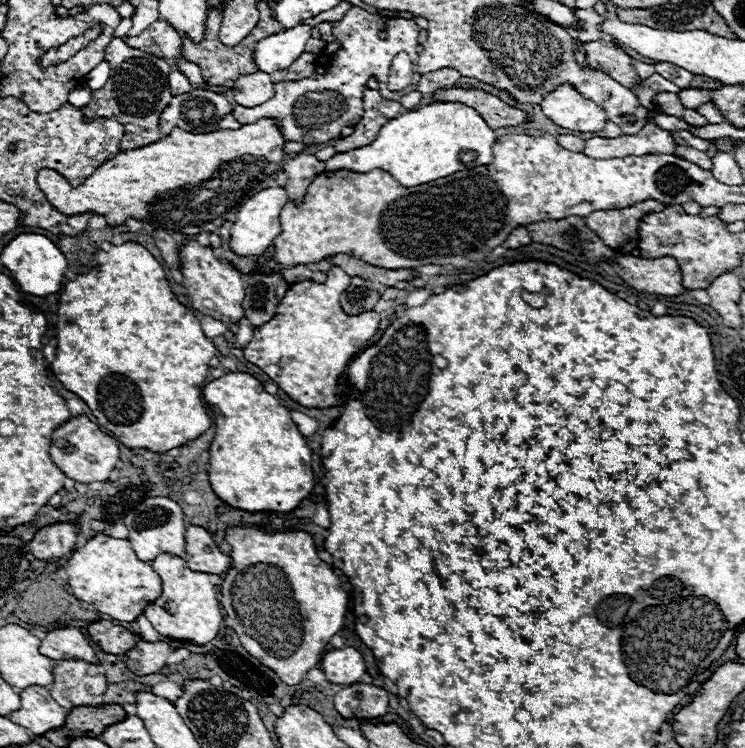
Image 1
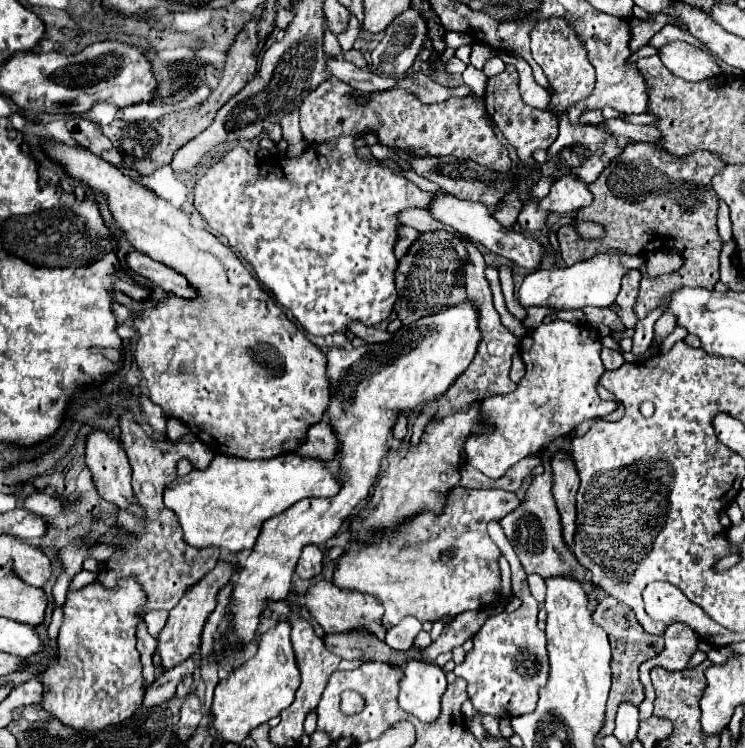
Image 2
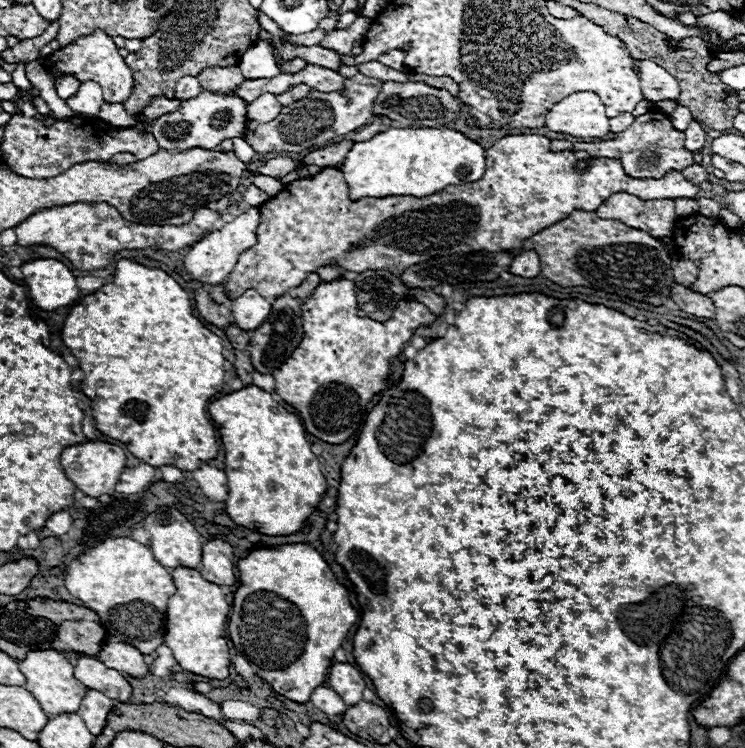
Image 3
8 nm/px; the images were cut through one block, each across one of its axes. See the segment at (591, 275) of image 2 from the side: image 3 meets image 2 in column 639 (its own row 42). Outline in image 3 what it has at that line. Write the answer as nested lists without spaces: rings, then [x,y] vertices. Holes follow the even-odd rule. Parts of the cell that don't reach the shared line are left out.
[[[256,40],[252,48],[248,48],[240,60],[240,70],[246,80],[258,80],[258,78],[272,78],[280,74],[280,68],[274,60],[272,46],[264,40]]]

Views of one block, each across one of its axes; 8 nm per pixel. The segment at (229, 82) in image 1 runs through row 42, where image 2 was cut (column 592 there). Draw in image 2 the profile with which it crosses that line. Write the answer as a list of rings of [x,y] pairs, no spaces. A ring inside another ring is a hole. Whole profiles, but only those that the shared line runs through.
[[[628,142],[618,160],[612,160],[598,180],[590,184],[592,204],[580,208],[576,214],[578,222],[598,222],[604,226],[606,240],[584,240],[571,226],[563,226],[558,232],[560,254],[566,266],[584,262],[590,256],[606,250],[622,250],[626,254],[650,254],[654,250],[672,250],[684,256],[684,268],[662,276],[662,292],[646,292],[642,308],[636,308],[638,318],[644,318],[650,310],[658,308],[662,300],[674,288],[714,288],[720,280],[720,240],[716,228],[718,196],[712,190],[712,176],[722,170],[724,164],[710,152],[694,152],[678,158],[654,144]]]

